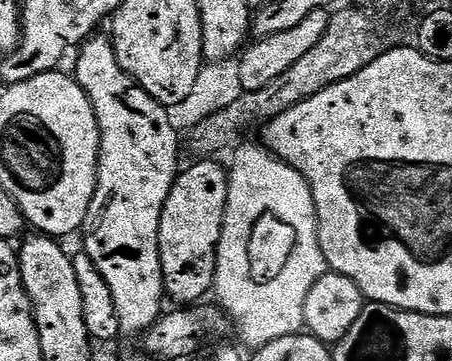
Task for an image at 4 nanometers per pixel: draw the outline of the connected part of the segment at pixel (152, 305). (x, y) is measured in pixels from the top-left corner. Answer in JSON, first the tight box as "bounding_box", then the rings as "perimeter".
{"bounding_box":[72,37,180,337],"perimeter":[[[91,37],[77,48],[72,72],[96,113],[102,134],[98,154],[98,184],[92,205],[88,205],[88,217],[82,224],[80,238],[86,242],[84,254],[94,262],[96,269],[100,269],[100,277],[104,277],[104,281],[108,281],[108,289],[112,289],[112,301],[116,304],[116,317],[120,321],[122,335],[138,337],[164,314],[162,299],[166,295],[166,286],[160,265],[160,217],[180,170],[178,131],[170,120],[171,112],[157,103],[120,65],[113,42],[109,38],[98,38]]]}

